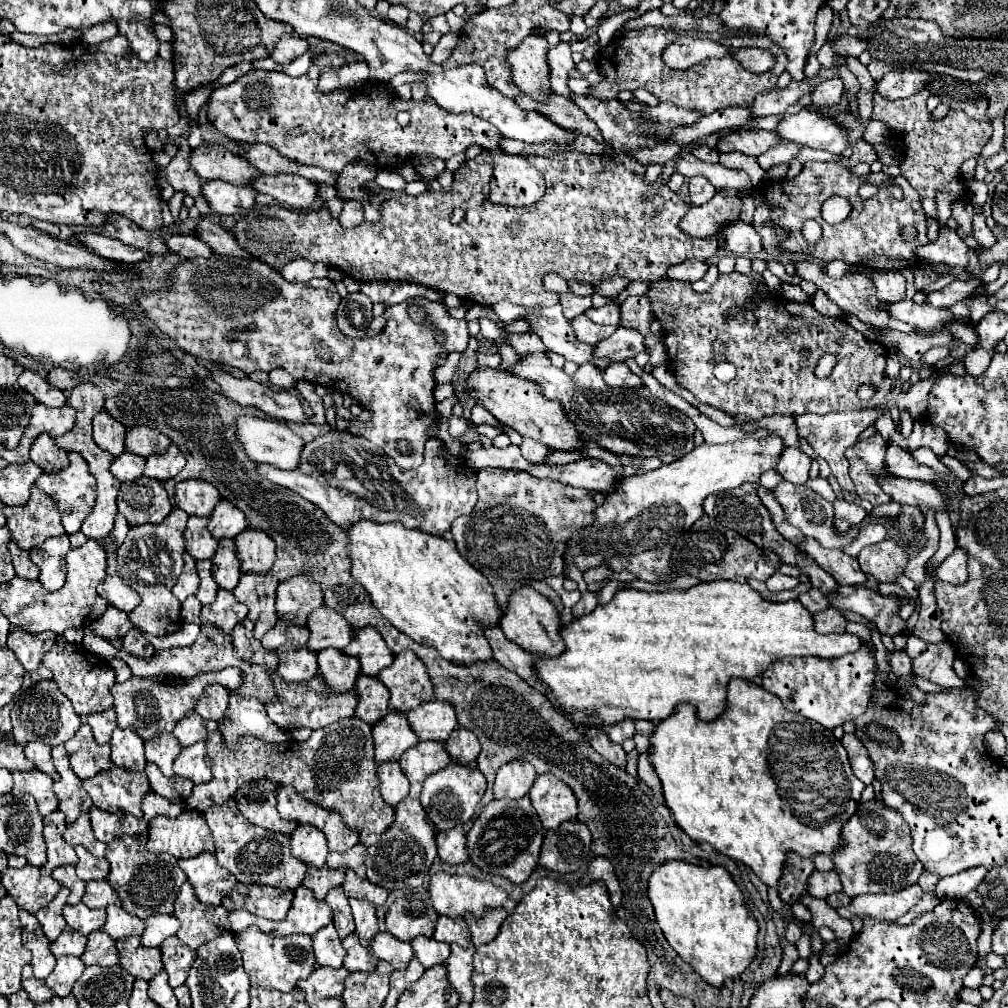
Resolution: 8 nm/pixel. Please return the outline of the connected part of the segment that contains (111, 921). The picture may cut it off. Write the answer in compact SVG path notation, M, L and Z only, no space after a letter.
M110 904L106 908L108 918L104 924L104 930L110 934L110 938L120 940L124 936L142 936L144 932L144 920L130 916L126 910L122 910L120 906Z

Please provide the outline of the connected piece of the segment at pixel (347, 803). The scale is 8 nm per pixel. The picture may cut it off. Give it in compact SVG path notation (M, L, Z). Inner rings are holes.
M344 718L326 728L314 730L306 742L290 740L282 744L266 744L256 738L244 738L238 750L226 748L222 734L216 730L206 740L212 760L212 780L194 786L186 806L198 812L206 812L208 806L234 798L236 790L240 790L246 782L266 778L278 788L294 786L294 790L298 790L298 794L304 798L310 798L312 802L318 802L318 806L326 806L326 810L340 814L342 820L346 820L346 826L358 830L358 844L376 844L380 834L392 824L394 808L382 800L378 790L378 764L374 760L370 730L370 724L358 718Z

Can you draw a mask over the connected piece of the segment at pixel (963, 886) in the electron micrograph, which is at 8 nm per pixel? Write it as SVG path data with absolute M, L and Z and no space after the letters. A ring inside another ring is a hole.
M978 866L978 868L966 870L962 874L940 878L934 892L936 892L938 898L962 898L964 894L972 892L982 882L982 878L986 876L986 872L988 870L984 866Z

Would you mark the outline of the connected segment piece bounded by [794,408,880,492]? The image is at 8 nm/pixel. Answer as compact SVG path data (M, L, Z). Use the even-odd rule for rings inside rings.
M860 410L860 412L832 412L832 414L824 414L824 416L816 416L816 414L802 414L802 416L794 416L794 422L796 422L796 432L798 432L798 438L806 440L814 452L824 458L832 470L832 476L838 480L840 488L844 490L850 490L854 492L854 482L850 480L850 474L848 474L848 466L846 466L846 456L844 456L844 450L848 446L854 446L858 442L858 434L876 422L876 418L880 416L878 410Z

